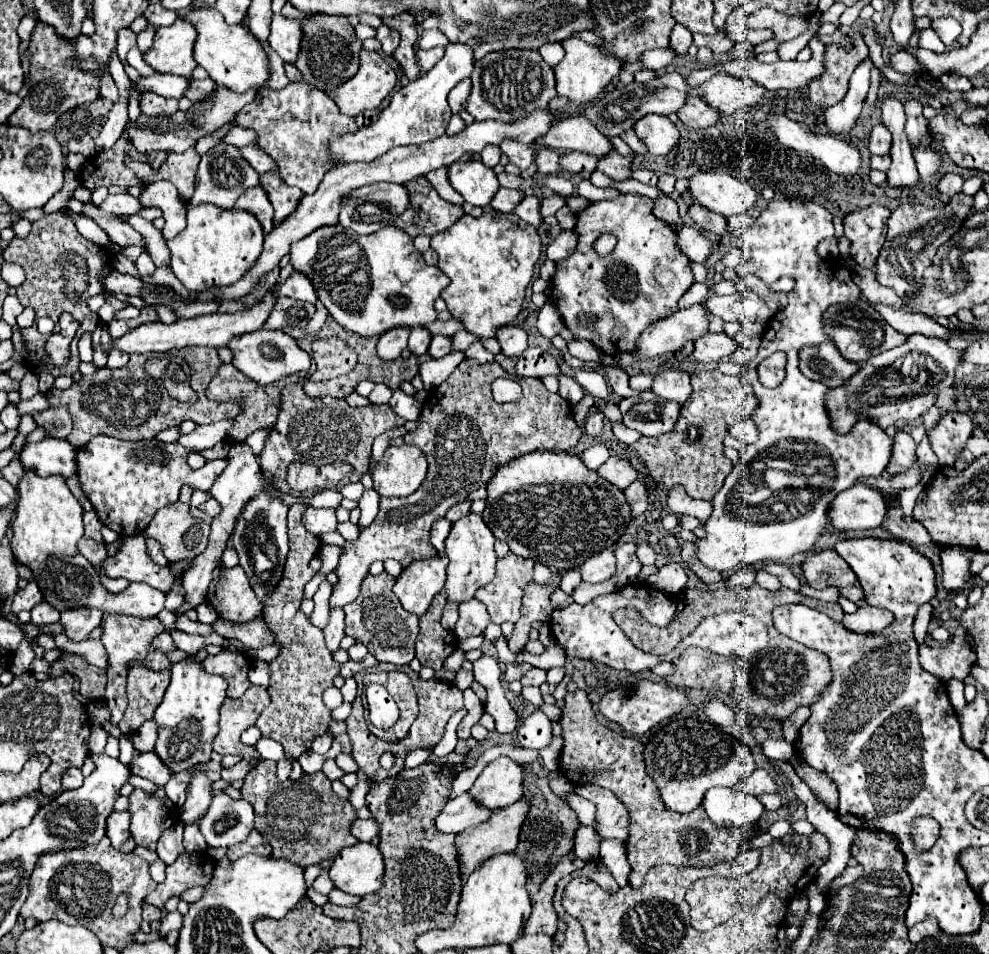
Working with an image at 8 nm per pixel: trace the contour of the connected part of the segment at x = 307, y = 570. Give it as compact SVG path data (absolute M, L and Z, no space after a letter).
M294 504L288 512L288 540L290 552L284 566L284 576L280 586L274 588L272 596L264 602L262 620L272 628L276 636L274 644L280 644L280 654L270 662L270 706L256 720L256 728L264 738L272 738L284 746L288 760L298 760L300 754L310 750L314 738L324 736L330 726L330 710L322 702L322 692L332 686L332 678L338 674L340 664L332 660L330 650L324 644L324 634L320 628L312 626L308 616L300 612L300 602L304 598L304 586L314 576L310 560L320 550L320 538L306 532L300 518L306 504Z

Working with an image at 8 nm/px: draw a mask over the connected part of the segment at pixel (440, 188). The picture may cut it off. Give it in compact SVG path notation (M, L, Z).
M448 167L439 168L436 172L430 172L426 178L430 180L430 184L436 188L436 192L446 200L446 202L452 202L452 204L458 204L462 206L464 204L464 198L456 192L452 192L450 188L450 182L448 182Z

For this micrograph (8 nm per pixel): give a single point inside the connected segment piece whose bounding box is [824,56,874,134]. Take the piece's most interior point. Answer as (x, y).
(840, 118)

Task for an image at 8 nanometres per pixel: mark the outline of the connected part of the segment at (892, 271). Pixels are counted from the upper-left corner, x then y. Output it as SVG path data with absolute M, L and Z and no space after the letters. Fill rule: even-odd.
M966 194L952 196L944 208L926 208L922 204L900 204L888 218L886 242L882 246L876 264L878 282L894 288L900 298L912 292L914 286L922 280L922 272L928 268L928 264L932 264L932 256L936 254L936 248L960 230L970 208L972 208L972 196ZM914 234L922 234L924 238L924 246L918 248L918 252L912 252L912 244L920 244L920 238L916 238Z

